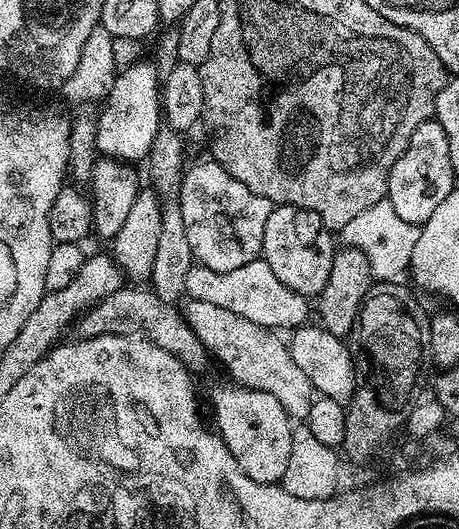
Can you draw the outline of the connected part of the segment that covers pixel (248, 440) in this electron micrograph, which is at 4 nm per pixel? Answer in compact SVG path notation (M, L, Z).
M228 384L213 390L213 422L215 432L227 444L231 456L259 484L268 486L280 483L291 455L291 438L294 423L283 410L283 405L269 392Z

